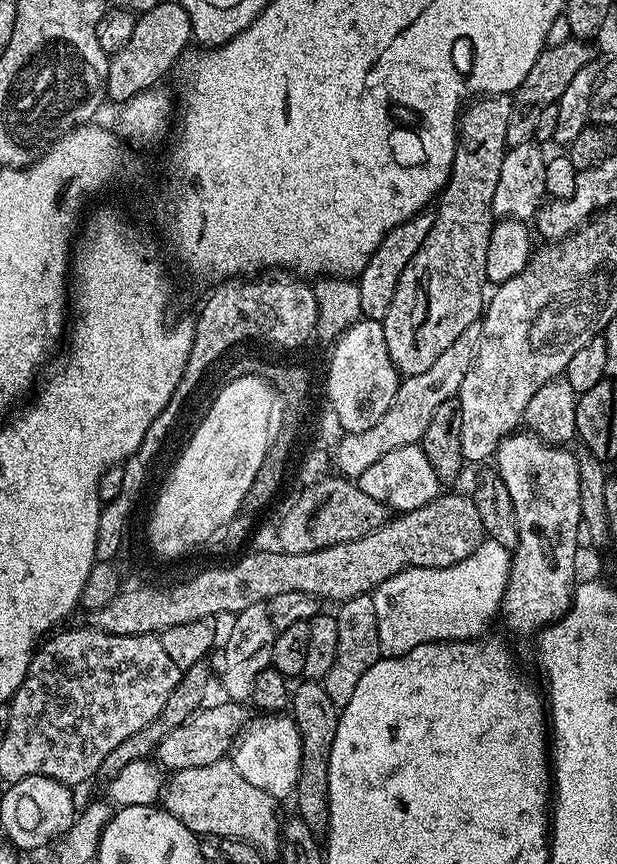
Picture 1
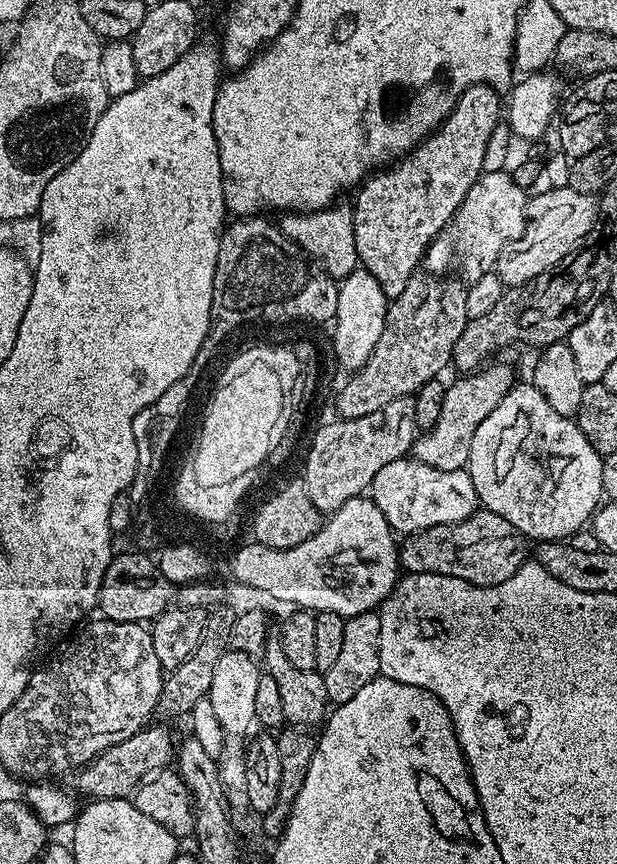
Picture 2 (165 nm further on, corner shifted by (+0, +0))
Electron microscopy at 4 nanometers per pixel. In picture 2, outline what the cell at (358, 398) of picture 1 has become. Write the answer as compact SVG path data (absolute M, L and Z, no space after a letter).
M356 267L349 276L339 281L338 310L331 325L332 348L336 351L336 360L347 370L361 368L374 354L374 346L378 346L378 338L382 338L382 326L386 326L386 314L390 301L382 294L382 286L378 286L374 276L362 267Z

